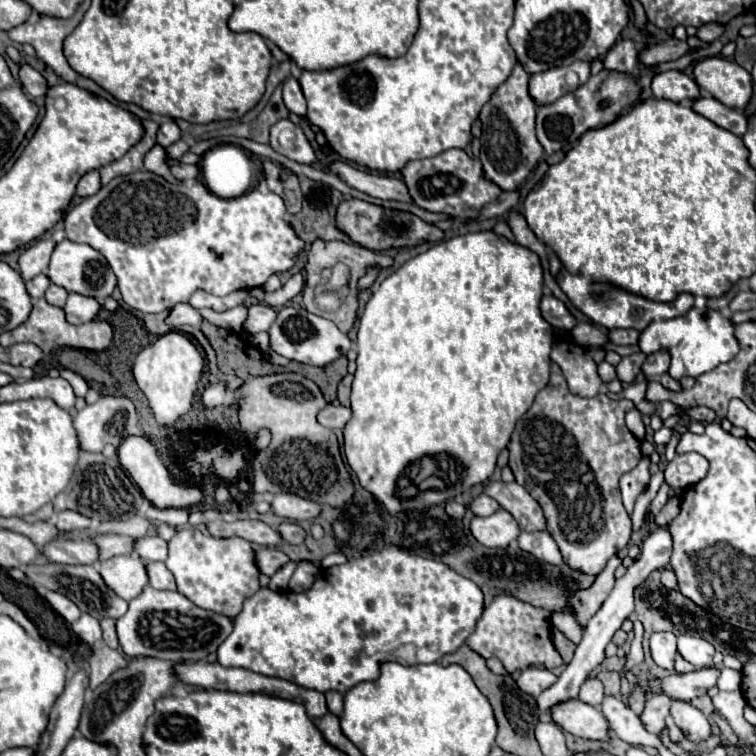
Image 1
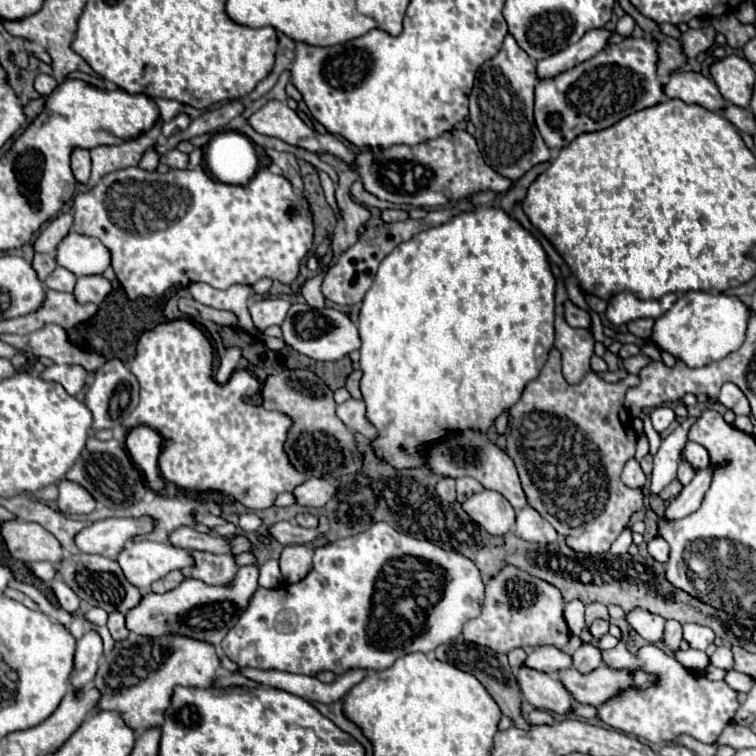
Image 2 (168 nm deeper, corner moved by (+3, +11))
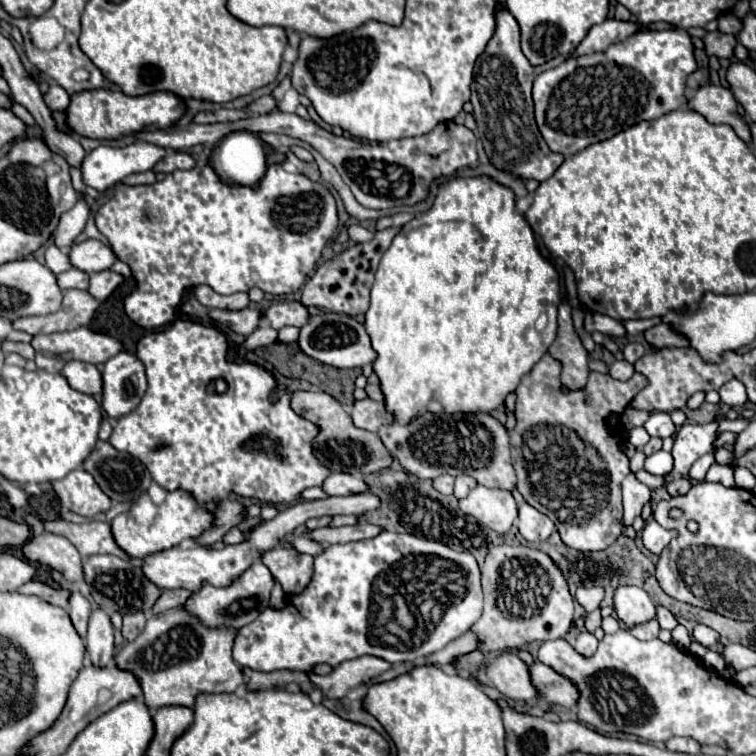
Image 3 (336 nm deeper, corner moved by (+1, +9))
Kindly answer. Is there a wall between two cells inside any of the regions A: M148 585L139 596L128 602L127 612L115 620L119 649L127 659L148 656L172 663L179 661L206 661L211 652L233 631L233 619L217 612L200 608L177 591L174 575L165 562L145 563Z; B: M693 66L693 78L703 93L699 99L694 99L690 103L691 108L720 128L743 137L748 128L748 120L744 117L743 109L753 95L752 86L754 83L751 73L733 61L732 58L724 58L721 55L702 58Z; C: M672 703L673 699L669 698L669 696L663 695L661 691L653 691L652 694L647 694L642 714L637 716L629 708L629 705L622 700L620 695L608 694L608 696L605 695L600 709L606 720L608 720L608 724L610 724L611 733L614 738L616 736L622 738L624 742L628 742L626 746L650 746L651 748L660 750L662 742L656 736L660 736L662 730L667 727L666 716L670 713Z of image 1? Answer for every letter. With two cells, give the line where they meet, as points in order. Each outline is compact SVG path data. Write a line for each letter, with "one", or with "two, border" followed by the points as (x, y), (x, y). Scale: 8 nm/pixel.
A: two, border (148, 583), (157, 589), (176, 591)
B: two, border (703, 93), (711, 94), (724, 104), (742, 111)
C: two, border (639, 716), (639, 721), (655, 736)

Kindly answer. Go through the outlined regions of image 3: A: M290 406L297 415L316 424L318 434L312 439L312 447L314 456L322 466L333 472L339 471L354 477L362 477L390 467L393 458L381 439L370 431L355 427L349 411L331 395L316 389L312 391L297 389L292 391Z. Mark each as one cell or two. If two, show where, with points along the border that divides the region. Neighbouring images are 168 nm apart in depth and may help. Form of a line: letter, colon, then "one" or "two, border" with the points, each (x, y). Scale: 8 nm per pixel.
A: one

